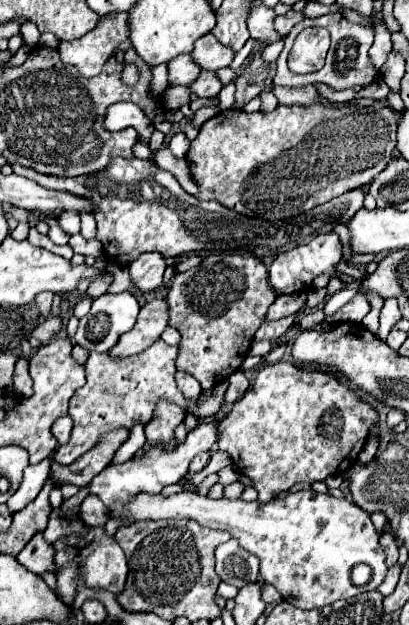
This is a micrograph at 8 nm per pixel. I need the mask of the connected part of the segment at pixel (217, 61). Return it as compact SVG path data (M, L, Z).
M208 32L196 40L196 46L190 56L204 70L216 72L218 68L224 68L232 62L234 52L228 46L220 46L220 42Z

